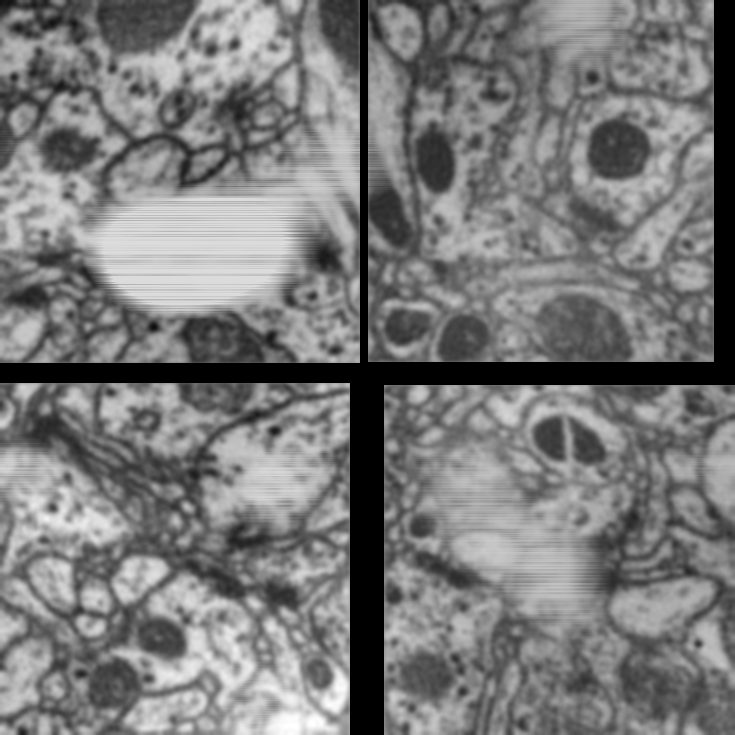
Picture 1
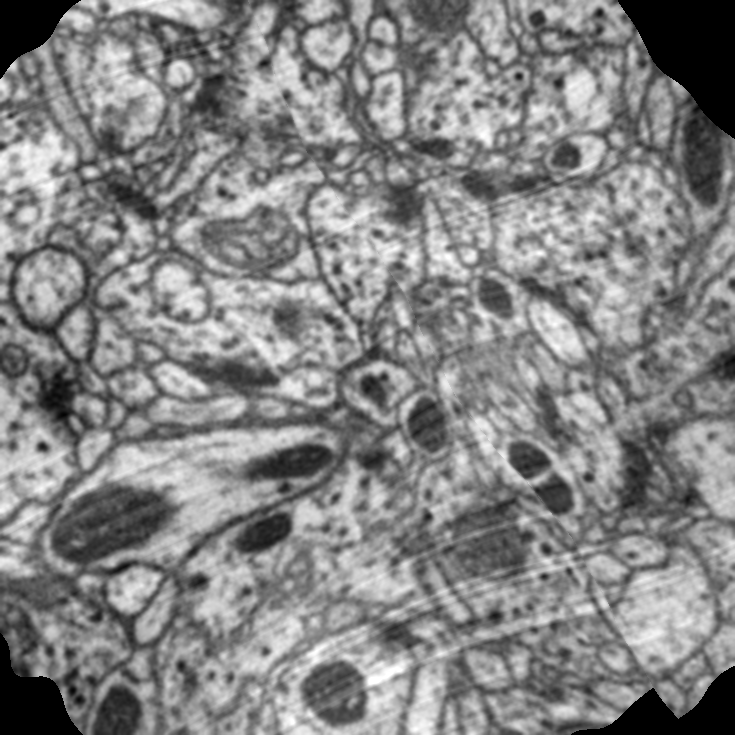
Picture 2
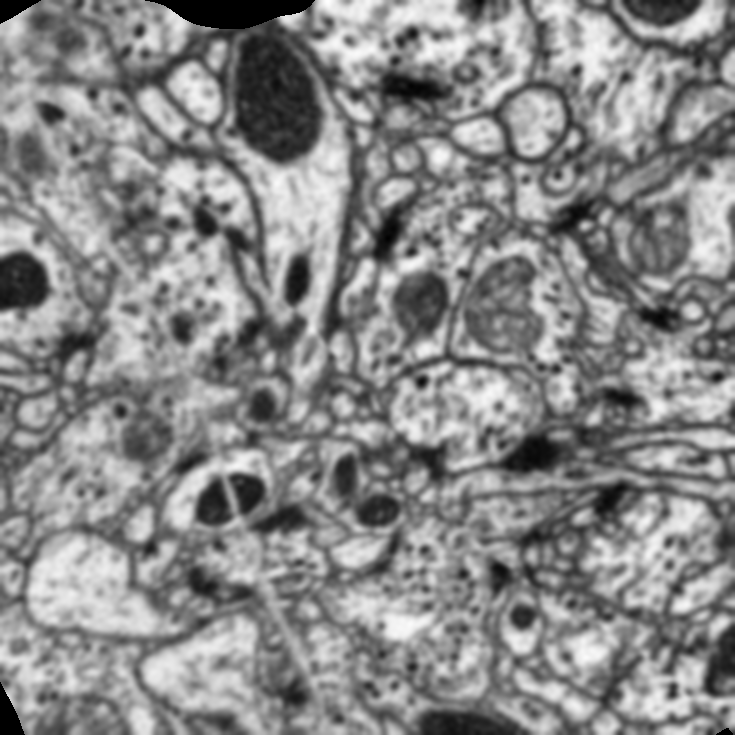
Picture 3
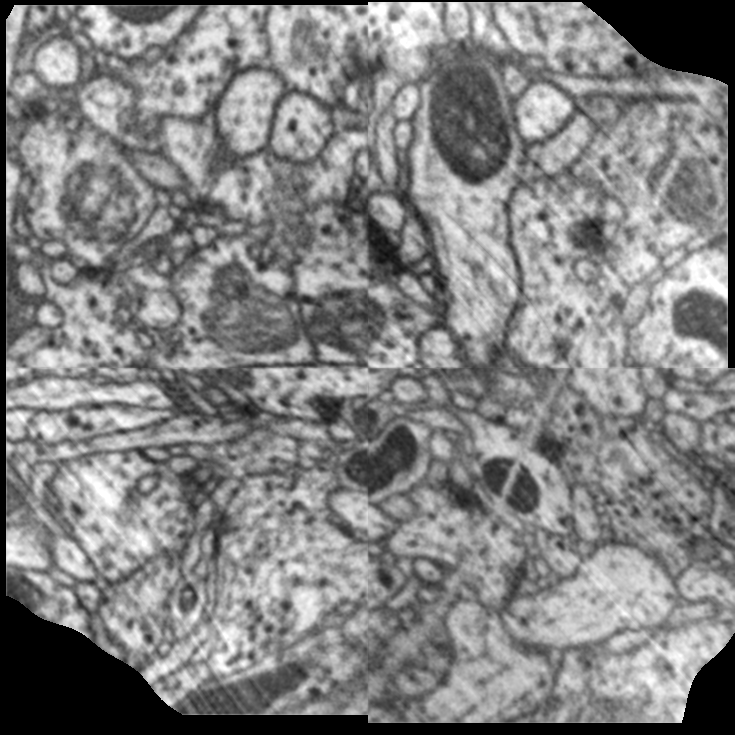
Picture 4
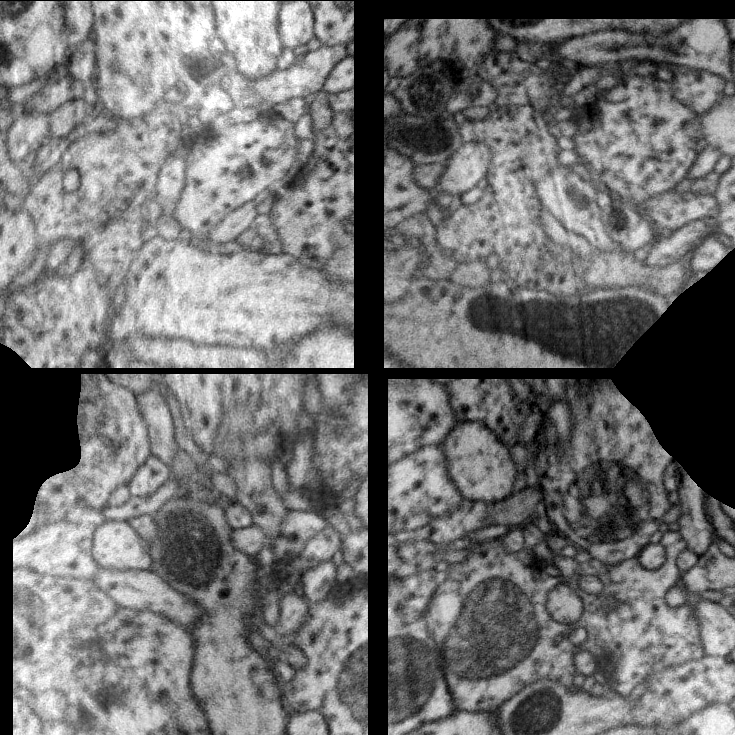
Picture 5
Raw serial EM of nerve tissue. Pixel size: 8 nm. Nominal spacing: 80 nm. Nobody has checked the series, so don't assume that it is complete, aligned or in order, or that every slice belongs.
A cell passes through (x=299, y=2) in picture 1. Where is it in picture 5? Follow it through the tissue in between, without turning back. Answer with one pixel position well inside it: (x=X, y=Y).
(x=153, y=406)

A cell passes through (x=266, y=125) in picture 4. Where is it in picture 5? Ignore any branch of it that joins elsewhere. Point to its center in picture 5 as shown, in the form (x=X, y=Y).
(x=484, y=468)

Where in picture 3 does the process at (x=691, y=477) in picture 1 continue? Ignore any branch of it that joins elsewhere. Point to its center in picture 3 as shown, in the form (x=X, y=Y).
(x=138, y=528)

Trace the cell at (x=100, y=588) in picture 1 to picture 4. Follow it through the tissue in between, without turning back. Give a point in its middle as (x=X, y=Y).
(x=11, y=423)

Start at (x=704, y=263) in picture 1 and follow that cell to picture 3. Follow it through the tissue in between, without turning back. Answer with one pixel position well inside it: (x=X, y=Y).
(x=33, y=412)

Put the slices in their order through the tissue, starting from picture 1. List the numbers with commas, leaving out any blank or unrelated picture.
1, 2, 3, 4, 5

